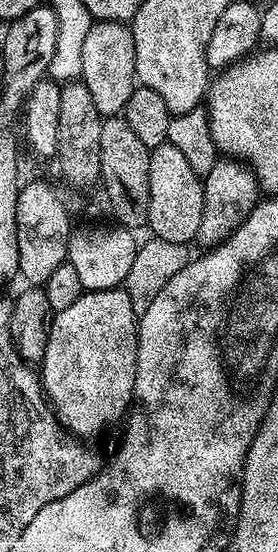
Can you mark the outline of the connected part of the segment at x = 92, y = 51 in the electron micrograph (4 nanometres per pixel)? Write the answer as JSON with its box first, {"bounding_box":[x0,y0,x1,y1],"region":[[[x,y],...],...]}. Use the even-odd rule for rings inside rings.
{"bounding_box":[82,20,138,117],"region":[[[98,20],[90,26],[86,42],[82,46],[82,74],[94,106],[98,106],[101,117],[123,113],[130,94],[138,86],[136,79],[136,59],[134,58],[134,38],[127,23],[118,20]]]}

